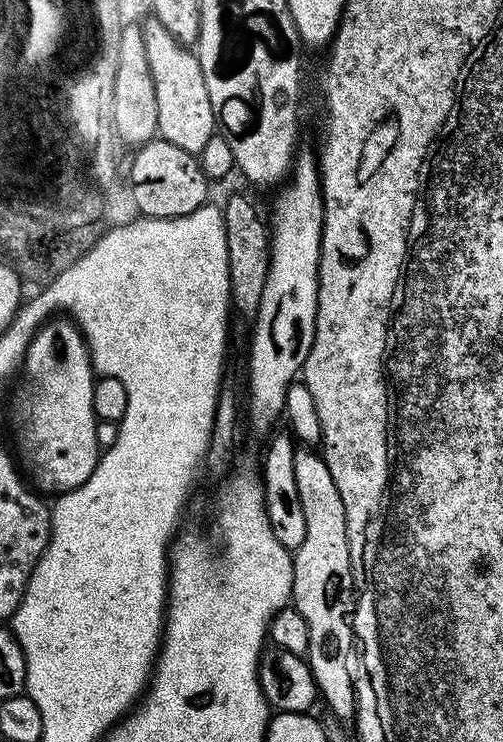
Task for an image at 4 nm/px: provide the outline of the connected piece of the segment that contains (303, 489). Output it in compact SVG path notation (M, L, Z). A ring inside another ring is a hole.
M308 446L296 448L294 478L306 517L306 539L294 550L292 557L291 603L296 612L306 618L306 661L319 695L332 707L337 721L351 721L356 715L356 686L354 664L348 659L354 656L352 614L357 593L354 591L346 506L342 506L342 494L338 494L338 486L334 486L334 477L319 451Z

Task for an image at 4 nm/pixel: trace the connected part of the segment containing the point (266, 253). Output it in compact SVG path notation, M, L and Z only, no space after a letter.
M243 194L232 197L222 211L226 230L228 269L231 276L231 305L250 322L257 316L262 290L265 288L265 280L271 268L270 232L267 226L265 228L253 204Z

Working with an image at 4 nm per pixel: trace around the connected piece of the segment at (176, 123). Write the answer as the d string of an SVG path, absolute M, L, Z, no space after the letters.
M157 31L157 36L147 41L149 70L157 92L157 126L159 135L166 142L200 154L217 131L216 115L206 94L200 60L195 51L185 50L167 32Z

